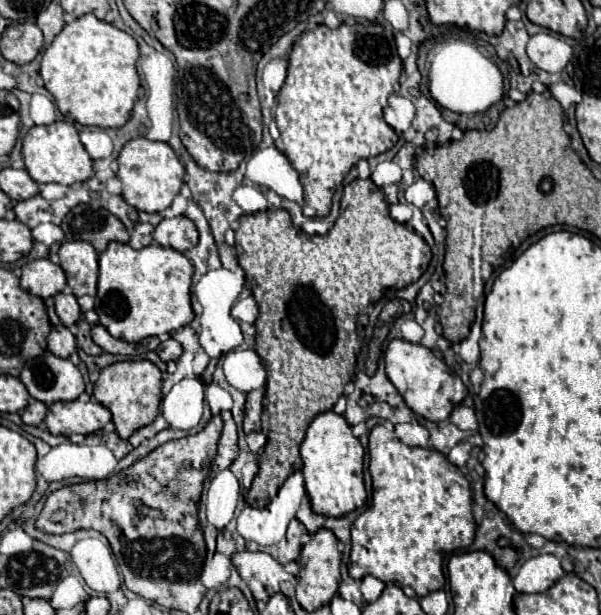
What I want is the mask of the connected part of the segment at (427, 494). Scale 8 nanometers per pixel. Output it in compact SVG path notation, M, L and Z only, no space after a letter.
M379 424L369 434L369 474L373 480L373 500L371 506L357 516L351 528L351 552L348 572L361 580L363 576L375 576L381 582L393 582L399 586L409 586L421 598L433 590L445 586L443 558L455 550L467 548L475 536L473 520L473 500L471 486L463 472L447 462L447 458L437 450L411 448L405 446L393 432L391 426Z

